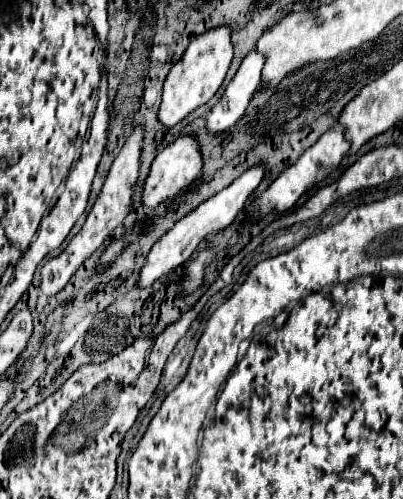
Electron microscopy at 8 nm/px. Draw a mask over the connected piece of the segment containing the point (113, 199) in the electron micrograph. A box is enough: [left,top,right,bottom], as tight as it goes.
[42,127,142,283]

